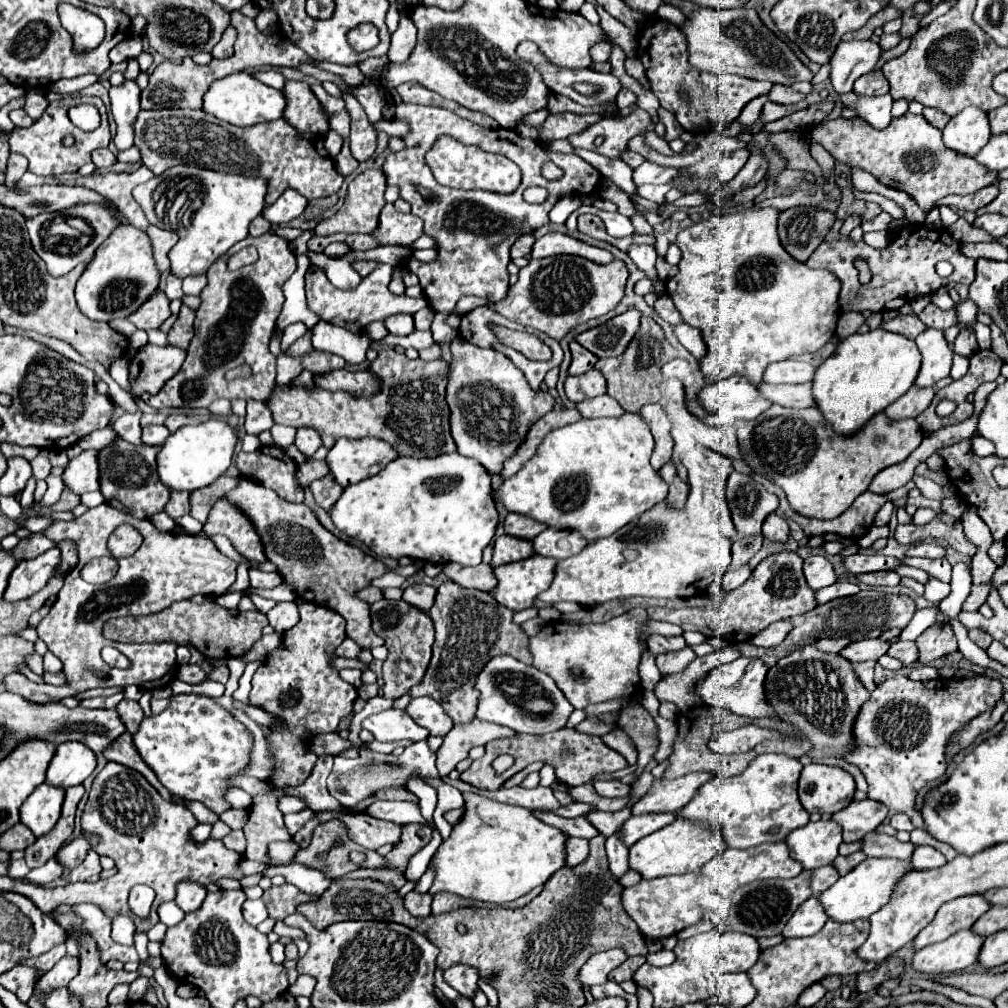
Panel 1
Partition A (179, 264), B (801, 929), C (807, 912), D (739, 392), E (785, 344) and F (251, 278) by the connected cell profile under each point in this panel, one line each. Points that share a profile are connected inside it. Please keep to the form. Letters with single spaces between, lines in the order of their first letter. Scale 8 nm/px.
A
B C
D
E
F

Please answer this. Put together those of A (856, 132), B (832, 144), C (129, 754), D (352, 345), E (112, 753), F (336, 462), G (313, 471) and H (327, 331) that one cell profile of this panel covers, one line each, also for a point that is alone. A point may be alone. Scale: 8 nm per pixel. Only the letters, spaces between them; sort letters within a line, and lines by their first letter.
A B
C E
D H
F
G

